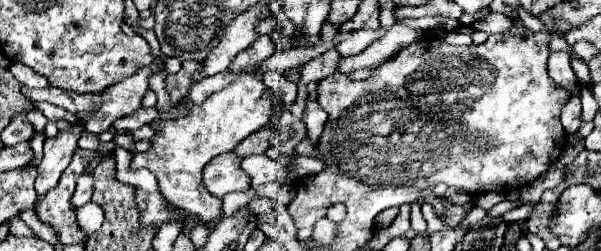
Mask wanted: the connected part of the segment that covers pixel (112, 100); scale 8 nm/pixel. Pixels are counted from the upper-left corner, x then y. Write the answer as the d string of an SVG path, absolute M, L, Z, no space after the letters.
M164 55L156 57L156 61L148 67L142 67L140 71L136 71L132 77L124 79L122 83L116 83L112 87L108 87L108 91L104 93L96 93L96 95L76 95L74 91L60 91L60 89L54 89L54 87L46 87L46 89L30 89L30 87L22 87L24 95L26 97L32 97L34 101L48 101L52 105L58 105L66 111L75 115L80 115L84 119L84 128L86 131L99 135L100 133L107 131L108 127L114 123L114 119L118 117L124 117L124 115L130 115L134 113L140 105L142 105L142 97L146 95L148 91L148 83L150 83L150 77L156 75L158 71L162 71L164 67Z

